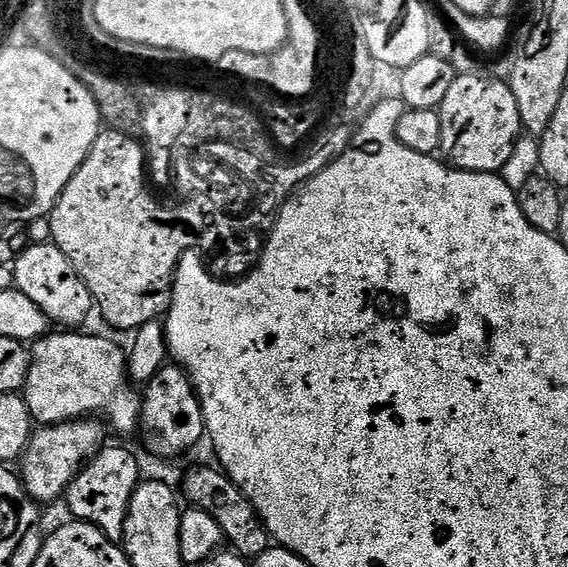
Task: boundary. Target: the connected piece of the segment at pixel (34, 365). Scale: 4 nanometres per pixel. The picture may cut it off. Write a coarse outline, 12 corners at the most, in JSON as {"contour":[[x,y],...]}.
{"contour":[[52,330],[22,395],[37,425],[108,415],[140,427],[125,349]]}

